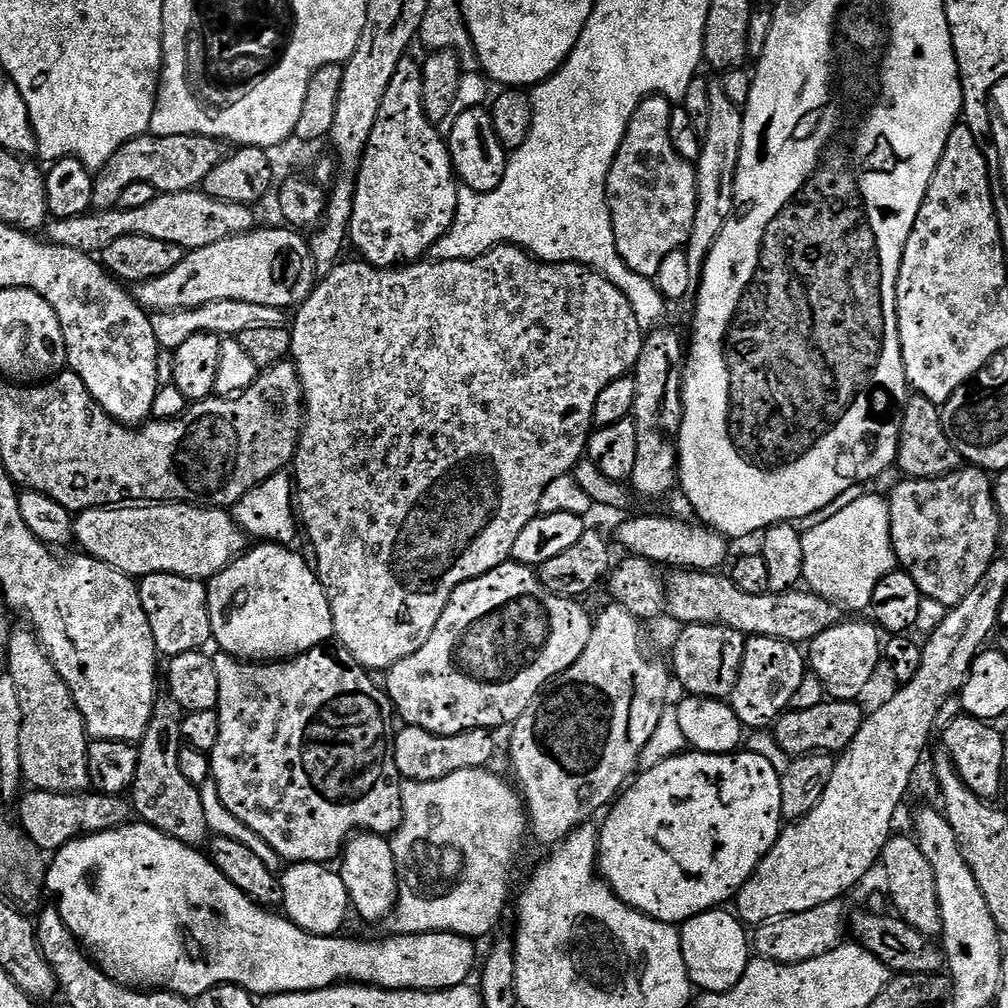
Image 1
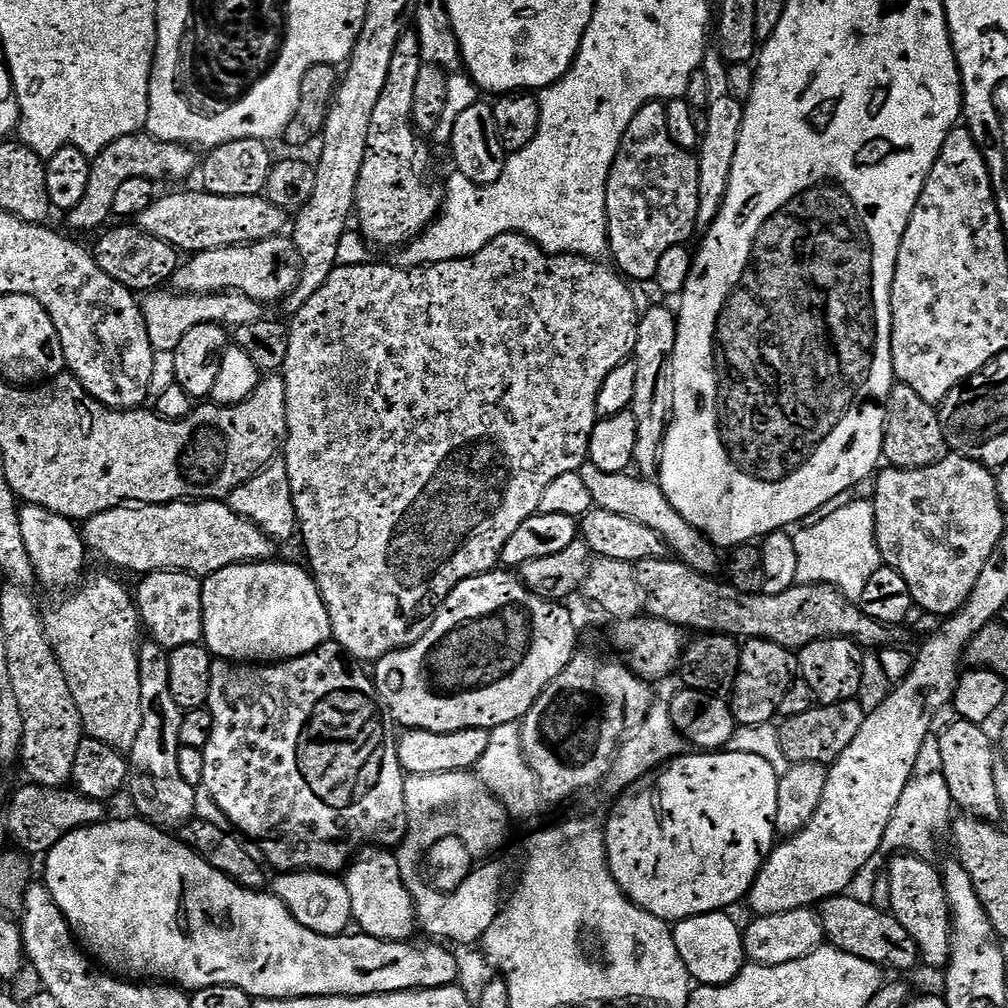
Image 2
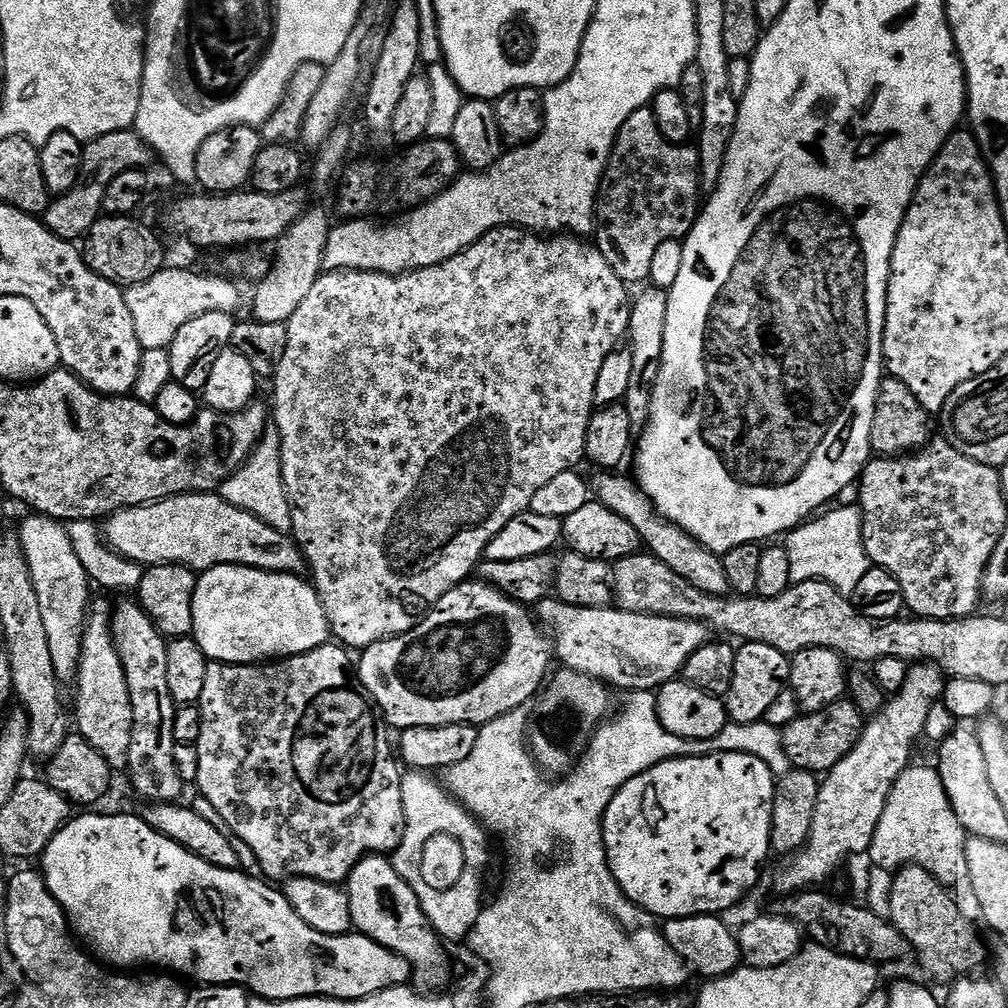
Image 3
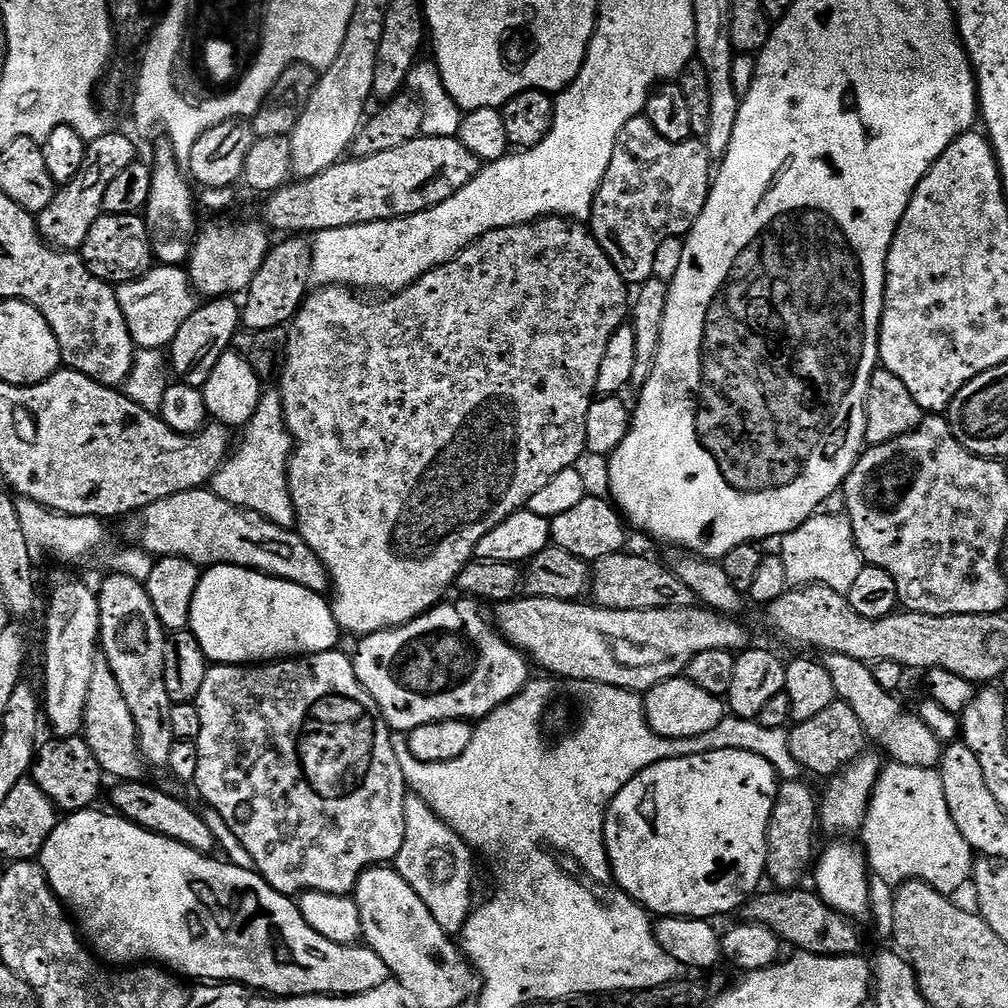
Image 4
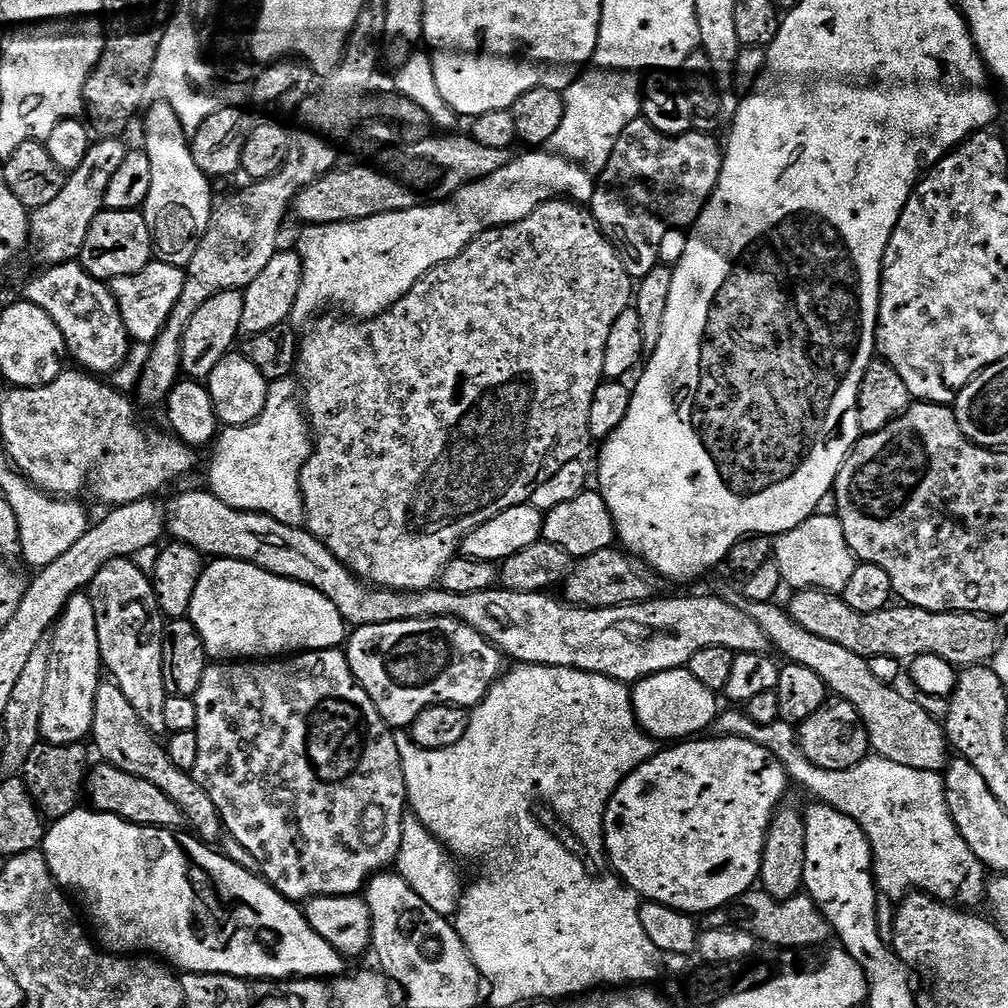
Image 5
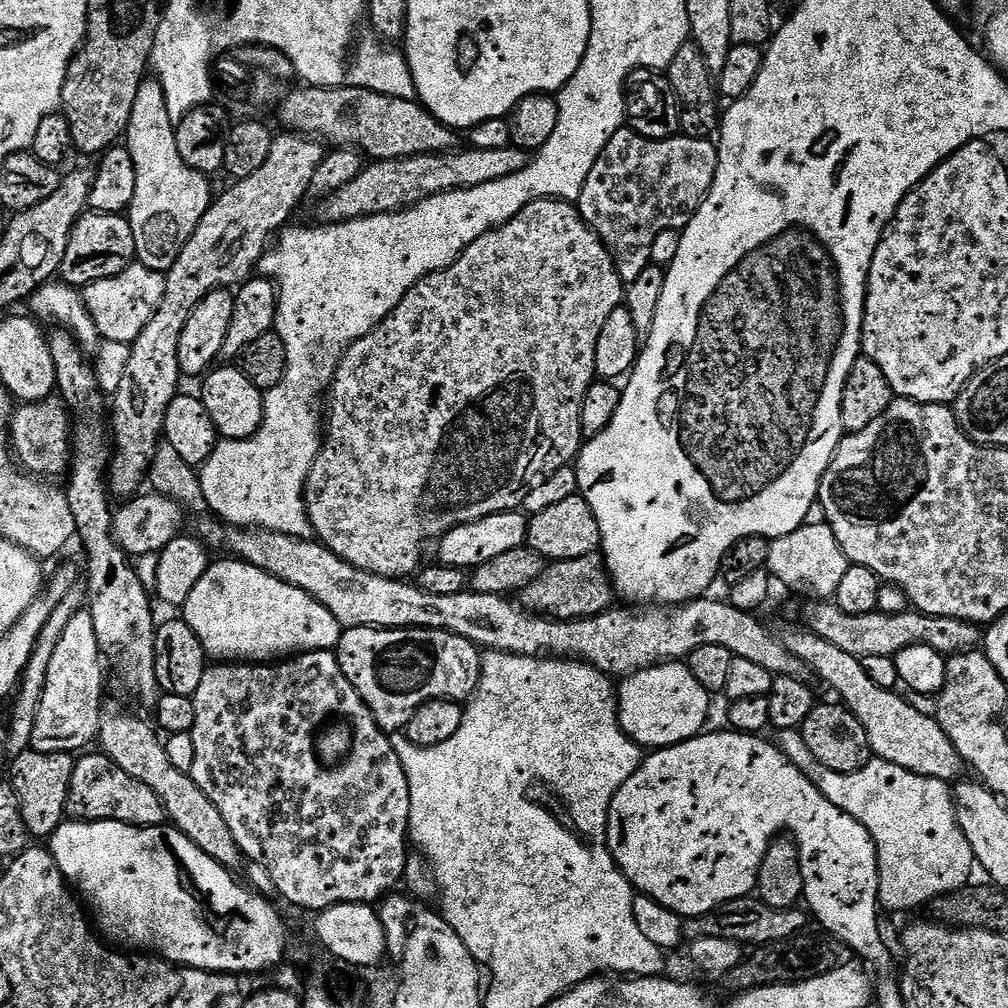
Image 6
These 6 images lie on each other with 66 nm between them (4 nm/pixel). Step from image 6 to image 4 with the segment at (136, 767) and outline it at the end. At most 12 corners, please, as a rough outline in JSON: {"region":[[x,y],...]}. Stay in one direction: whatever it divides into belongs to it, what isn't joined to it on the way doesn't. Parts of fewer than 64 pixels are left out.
{"region":[[96,663],[82,735],[109,777],[141,763],[130,706]]}

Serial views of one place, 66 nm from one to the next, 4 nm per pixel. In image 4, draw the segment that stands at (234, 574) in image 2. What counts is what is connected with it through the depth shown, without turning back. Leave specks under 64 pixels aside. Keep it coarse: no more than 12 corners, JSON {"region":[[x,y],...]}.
{"region":[[213,564],[188,622],[212,664],[333,651],[321,593]]}

